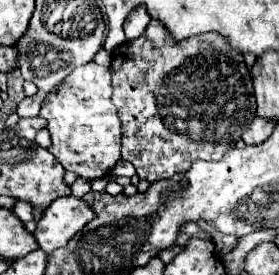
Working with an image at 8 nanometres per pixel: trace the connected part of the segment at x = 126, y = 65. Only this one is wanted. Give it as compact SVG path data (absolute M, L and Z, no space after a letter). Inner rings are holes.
M150 20L146 32L136 38L136 40L126 40L124 44L120 44L114 52L112 52L112 62L110 62L110 72L112 72L112 102L118 108L118 116L122 122L122 158L132 162L138 178L148 180L150 184L156 180L166 180L172 178L176 172L186 172L190 168L190 164L198 158L202 160L220 160L230 148L236 146L236 142L242 136L242 128L250 126L250 122L256 118L256 98L254 98L254 86L252 86L252 76L248 74L248 68L244 64L244 56L240 52L234 52L234 48L230 48L230 44L226 44L224 36L218 36L218 32L210 32L210 34L202 34L202 36L194 36L188 40L174 40L174 36L170 36L170 32L166 32L166 26L162 26L158 20ZM238 74L240 80L226 80L226 76Z

